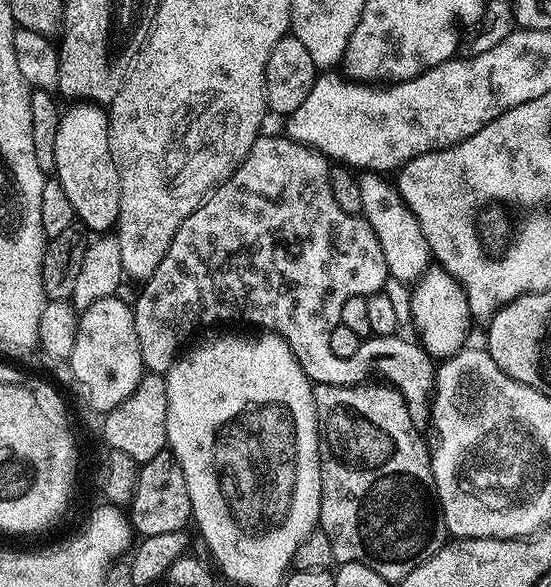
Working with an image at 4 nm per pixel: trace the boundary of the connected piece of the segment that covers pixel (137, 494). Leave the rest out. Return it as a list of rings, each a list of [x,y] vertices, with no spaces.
[[[164,451],[141,462],[137,480],[132,485],[128,516],[135,534],[142,537],[165,535],[167,531],[180,531],[191,524],[192,503],[188,495],[188,483],[175,454]]]

